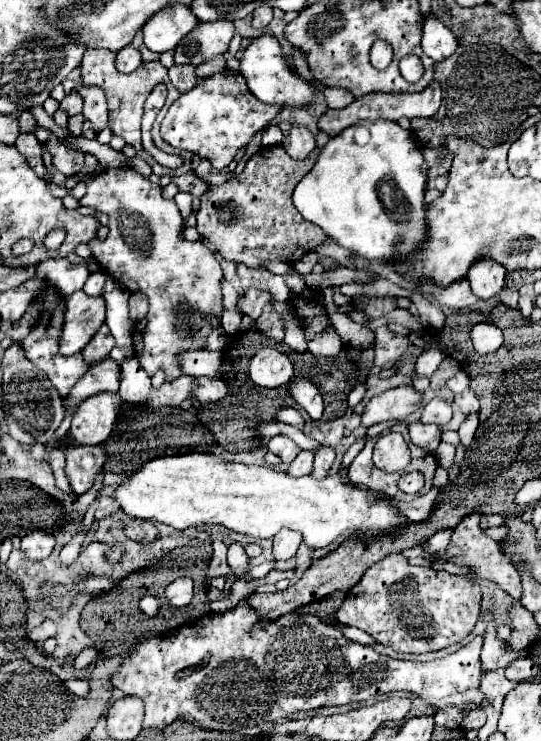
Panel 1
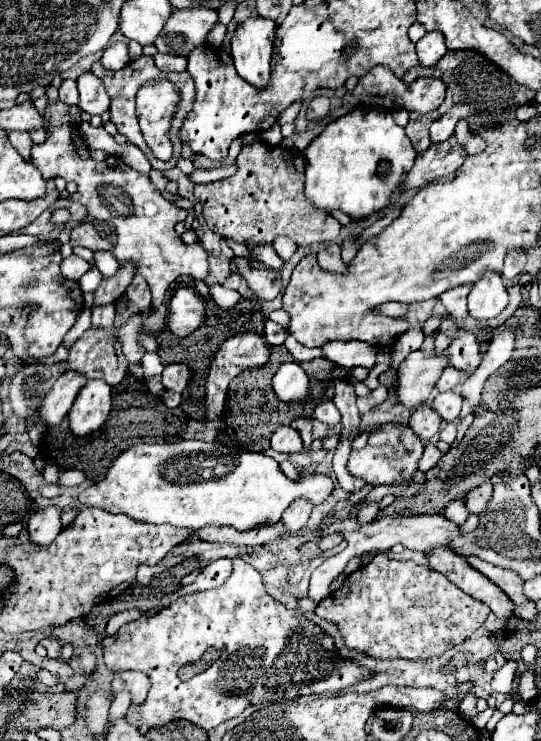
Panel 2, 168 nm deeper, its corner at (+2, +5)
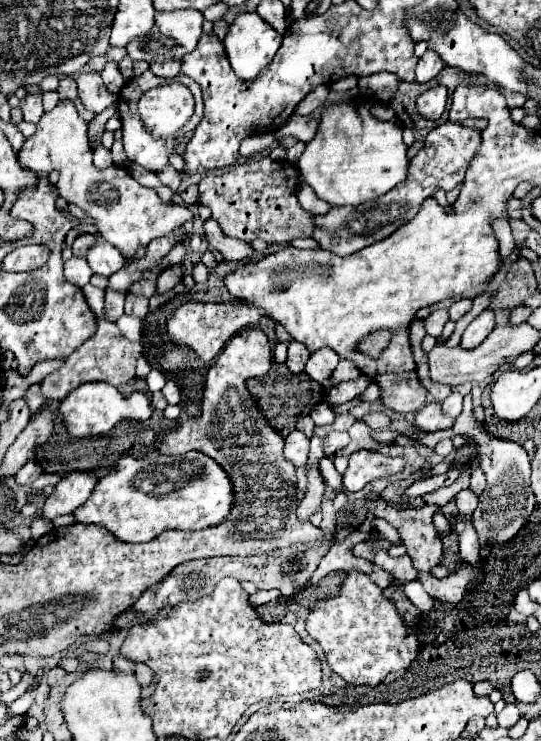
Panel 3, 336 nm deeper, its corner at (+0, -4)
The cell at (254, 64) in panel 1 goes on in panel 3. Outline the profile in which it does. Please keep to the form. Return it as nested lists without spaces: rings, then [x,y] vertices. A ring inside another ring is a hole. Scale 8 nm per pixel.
[[[240,13],[230,23],[228,33],[224,37],[228,61],[234,69],[234,73],[244,81],[252,81],[266,65],[270,65],[270,61],[276,55],[280,43],[282,43],[282,35],[276,29],[272,29],[266,21],[262,21],[262,17],[258,17],[256,13]]]

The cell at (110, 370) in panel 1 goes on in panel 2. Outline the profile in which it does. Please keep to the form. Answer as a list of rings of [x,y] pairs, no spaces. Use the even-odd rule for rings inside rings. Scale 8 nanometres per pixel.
[[[64,372],[56,384],[52,386],[52,390],[48,392],[48,396],[44,396],[44,400],[40,402],[38,408],[38,420],[44,422],[46,426],[56,426],[64,420],[64,416],[70,412],[76,394],[80,392],[80,388],[88,382],[88,378],[82,372]]]

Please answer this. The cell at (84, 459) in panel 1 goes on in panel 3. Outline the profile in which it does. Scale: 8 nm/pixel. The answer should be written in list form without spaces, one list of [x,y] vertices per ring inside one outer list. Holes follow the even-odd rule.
[[[200,451],[164,457],[148,453],[140,459],[122,457],[106,477],[102,477],[90,499],[74,511],[76,523],[100,525],[118,541],[146,543],[164,529],[198,531],[224,521],[232,509],[232,483],[222,467]]]

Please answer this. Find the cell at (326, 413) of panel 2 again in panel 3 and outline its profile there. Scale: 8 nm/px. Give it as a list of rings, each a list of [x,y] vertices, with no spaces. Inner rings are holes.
[[[320,403],[310,415],[312,415],[312,419],[314,419],[316,425],[330,425],[334,421],[334,413],[330,411],[328,403]]]

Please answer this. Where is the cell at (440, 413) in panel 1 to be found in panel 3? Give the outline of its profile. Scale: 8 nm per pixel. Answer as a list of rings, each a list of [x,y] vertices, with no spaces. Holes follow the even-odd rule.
[[[452,391],[452,393],[444,399],[444,403],[442,403],[444,413],[446,413],[448,417],[458,417],[460,411],[462,411],[462,399],[464,399],[464,397],[462,397],[458,391]]]

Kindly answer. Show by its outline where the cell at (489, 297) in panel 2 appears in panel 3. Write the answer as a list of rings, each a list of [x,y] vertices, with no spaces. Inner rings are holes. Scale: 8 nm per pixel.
[[[486,309],[486,311],[482,311],[468,327],[466,327],[466,331],[464,331],[464,335],[462,335],[462,339],[460,339],[460,347],[462,349],[474,349],[474,347],[478,347],[484,339],[486,339],[486,335],[490,335],[490,331],[494,329],[494,311],[492,309]]]

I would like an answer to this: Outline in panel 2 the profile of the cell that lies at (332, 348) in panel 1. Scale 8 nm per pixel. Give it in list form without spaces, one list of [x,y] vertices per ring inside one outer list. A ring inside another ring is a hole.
[[[360,340],[326,342],[320,346],[320,350],[322,350],[322,356],[326,356],[328,360],[332,360],[342,368],[354,368],[354,366],[374,368],[376,352],[378,352],[376,346]]]

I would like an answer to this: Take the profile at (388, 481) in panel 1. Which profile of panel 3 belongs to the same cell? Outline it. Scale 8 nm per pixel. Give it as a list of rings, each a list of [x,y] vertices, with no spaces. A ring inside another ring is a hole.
[[[356,451],[348,459],[348,469],[342,475],[342,483],[346,491],[360,491],[364,485],[396,475],[404,469],[404,459],[402,457],[386,457],[374,451]]]

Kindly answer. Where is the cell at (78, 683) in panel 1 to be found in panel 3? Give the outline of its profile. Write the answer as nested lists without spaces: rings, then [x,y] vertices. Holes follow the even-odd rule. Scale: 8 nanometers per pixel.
[[[32,691],[32,693],[24,693],[24,695],[18,697],[14,703],[10,703],[10,705],[8,705],[8,719],[16,717],[16,715],[24,715],[24,713],[30,709],[34,697],[36,697],[36,691]]]

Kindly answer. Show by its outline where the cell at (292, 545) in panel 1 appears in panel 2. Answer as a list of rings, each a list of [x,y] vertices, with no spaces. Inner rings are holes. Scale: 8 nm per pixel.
[[[296,500],[296,504],[292,504],[288,508],[288,512],[284,512],[282,516],[282,524],[290,534],[296,534],[298,530],[302,530],[308,522],[308,516],[312,512],[312,504],[308,504],[308,500]]]

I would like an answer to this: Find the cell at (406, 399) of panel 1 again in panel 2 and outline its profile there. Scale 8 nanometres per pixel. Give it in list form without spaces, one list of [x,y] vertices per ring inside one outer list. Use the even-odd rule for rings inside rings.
[[[420,350],[410,352],[398,368],[398,404],[406,406],[408,410],[426,404],[434,384],[446,366],[448,360],[444,354],[426,356]]]

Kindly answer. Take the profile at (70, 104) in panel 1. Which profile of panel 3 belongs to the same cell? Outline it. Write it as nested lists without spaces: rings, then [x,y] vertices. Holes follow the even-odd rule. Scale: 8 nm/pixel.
[[[60,77],[60,87],[58,87],[60,99],[72,99],[76,97],[76,81],[74,77]]]

